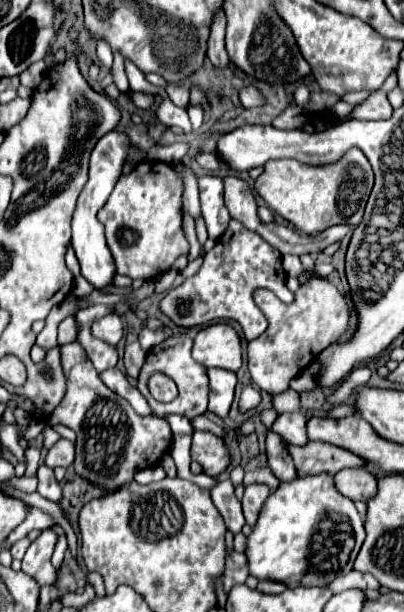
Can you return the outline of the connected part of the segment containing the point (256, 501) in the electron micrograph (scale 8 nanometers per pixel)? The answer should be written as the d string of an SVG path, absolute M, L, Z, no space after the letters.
M247 485L245 495L243 495L243 513L245 513L245 521L249 525L255 525L257 515L265 503L265 499L269 497L269 487L267 485Z

